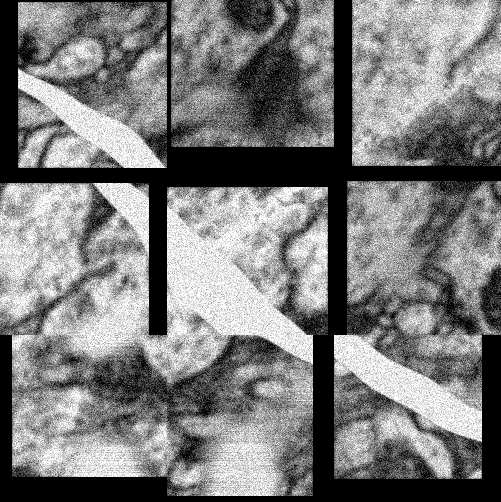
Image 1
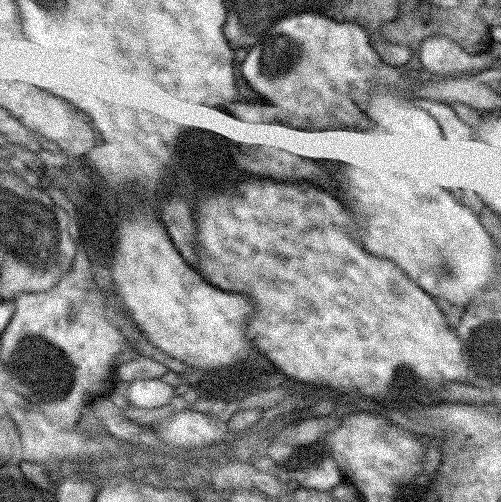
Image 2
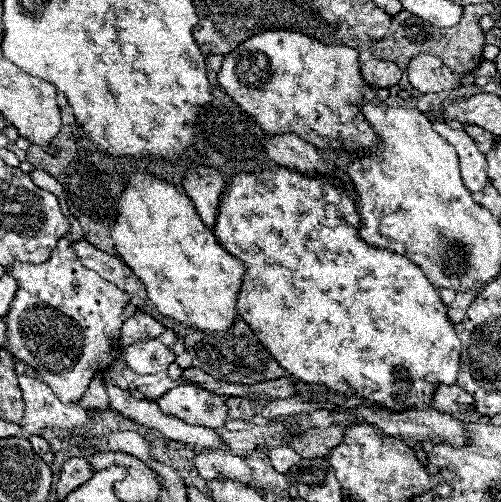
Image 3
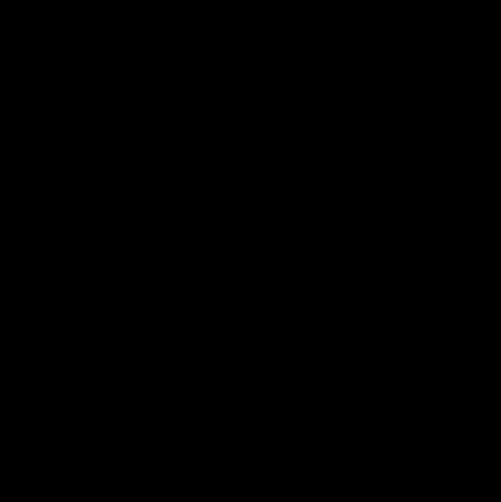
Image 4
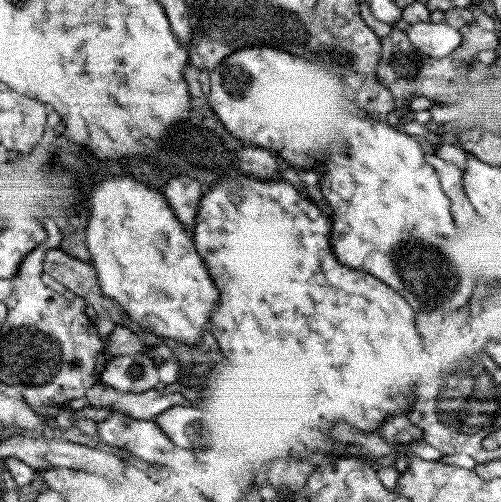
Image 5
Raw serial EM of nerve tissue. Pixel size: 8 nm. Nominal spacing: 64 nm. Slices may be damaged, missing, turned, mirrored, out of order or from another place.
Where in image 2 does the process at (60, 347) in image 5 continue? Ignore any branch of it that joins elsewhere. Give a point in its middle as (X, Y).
(58, 380)

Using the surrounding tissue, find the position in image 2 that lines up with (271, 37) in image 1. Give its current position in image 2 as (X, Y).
(256, 88)

